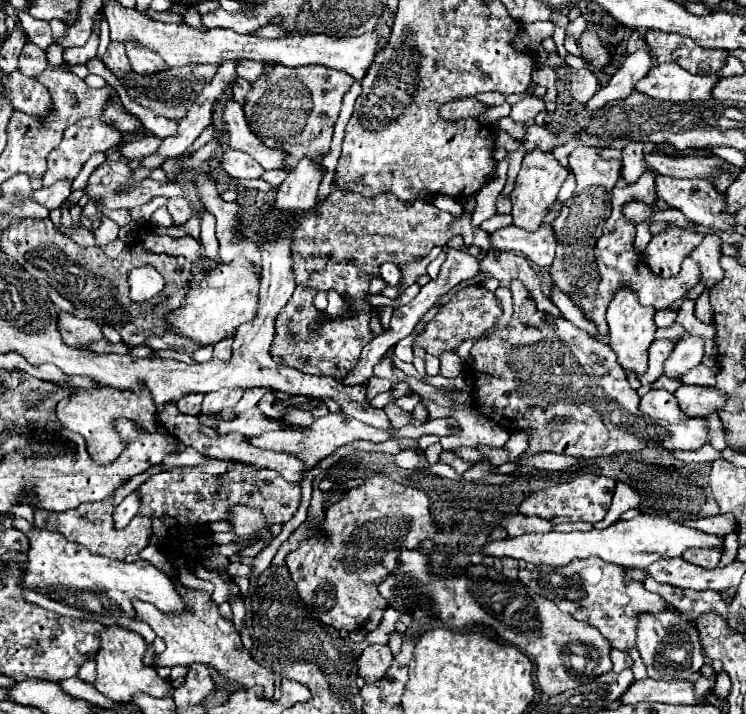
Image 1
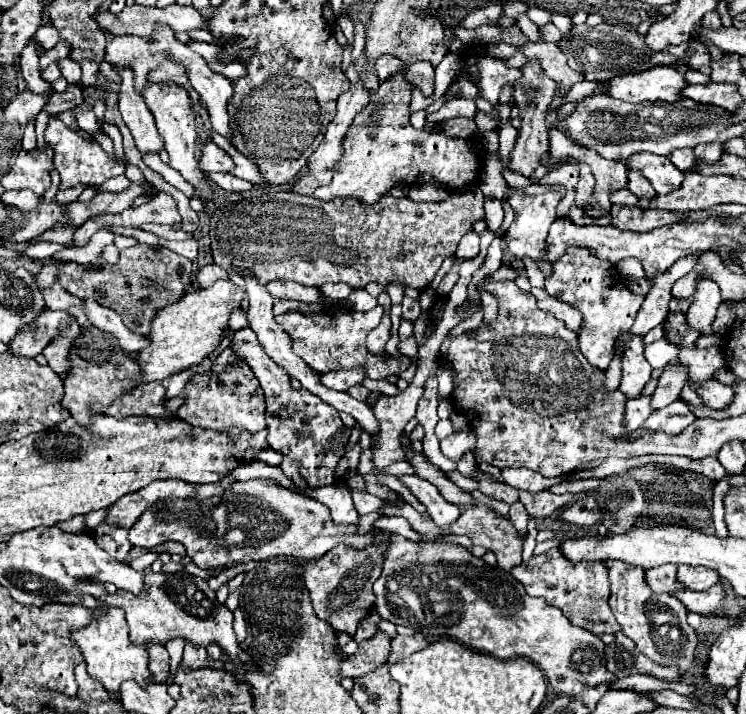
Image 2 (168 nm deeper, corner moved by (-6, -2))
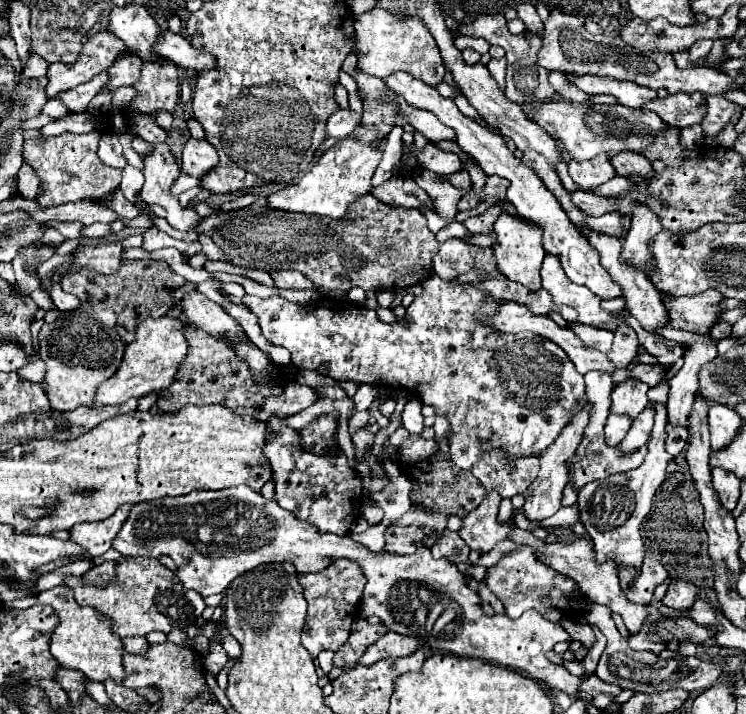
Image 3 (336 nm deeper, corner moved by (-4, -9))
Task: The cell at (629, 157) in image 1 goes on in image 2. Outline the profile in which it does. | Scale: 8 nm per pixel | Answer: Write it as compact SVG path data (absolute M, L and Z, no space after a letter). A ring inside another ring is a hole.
M634 170L628 172L628 190L642 198L640 208L648 208L648 200L656 194L652 192L652 186L648 184L648 180L644 180L644 176L640 176L640 172L634 172Z

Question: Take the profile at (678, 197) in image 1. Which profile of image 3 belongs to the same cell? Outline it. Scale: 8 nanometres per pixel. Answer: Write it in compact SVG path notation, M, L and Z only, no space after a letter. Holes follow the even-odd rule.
M620 151L618 155L614 155L612 165L616 169L618 175L630 175L630 173L640 173L640 175L648 175L654 177L652 165L648 159L644 159L642 155L634 153L634 151Z

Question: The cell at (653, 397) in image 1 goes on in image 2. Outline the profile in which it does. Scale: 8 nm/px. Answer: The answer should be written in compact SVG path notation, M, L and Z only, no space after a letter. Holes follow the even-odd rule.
M638 396L636 400L628 400L626 402L626 416L624 416L626 430L640 428L640 424L644 424L644 420L648 420L650 414L652 414L650 396Z

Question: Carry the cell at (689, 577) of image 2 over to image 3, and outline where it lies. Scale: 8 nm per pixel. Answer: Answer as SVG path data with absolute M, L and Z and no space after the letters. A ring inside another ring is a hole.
M672 581L666 595L662 597L662 603L672 609L690 609L694 599L698 595L698 589L688 581Z

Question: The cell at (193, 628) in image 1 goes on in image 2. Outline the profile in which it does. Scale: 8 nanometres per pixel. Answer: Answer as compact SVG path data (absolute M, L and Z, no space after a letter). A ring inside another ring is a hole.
M150 568L144 570L144 590L140 596L132 596L128 592L116 592L108 594L98 584L82 586L82 592L88 592L96 596L98 600L120 606L126 612L126 622L130 628L130 638L136 646L148 648L148 644L160 644L164 646L168 640L184 638L186 642L192 642L196 648L208 648L210 644L218 644L222 652L236 664L242 664L248 668L252 664L252 658L246 650L238 646L236 634L232 630L232 612L216 600L216 592L212 592L206 584L206 580L190 574L154 574Z

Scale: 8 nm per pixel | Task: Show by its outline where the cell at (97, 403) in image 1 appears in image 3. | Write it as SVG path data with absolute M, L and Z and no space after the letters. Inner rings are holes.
M80 303L78 309L68 313L60 311L54 321L46 321L38 333L38 345L40 359L46 363L42 387L56 411L90 407L98 385L116 373L124 355L124 343L116 329L116 313L90 303Z

